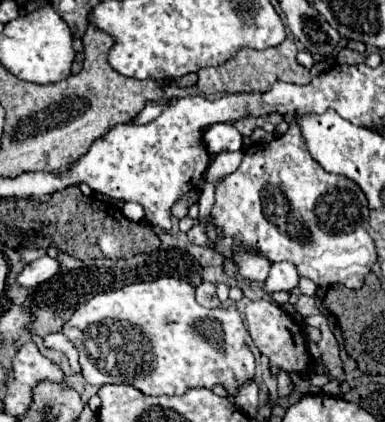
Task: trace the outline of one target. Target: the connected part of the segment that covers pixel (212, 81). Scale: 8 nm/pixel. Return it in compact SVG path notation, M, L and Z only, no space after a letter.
M290 37L284 39L280 45L276 45L272 49L266 49L266 51L244 49L236 55L236 59L224 63L224 65L200 69L200 73L198 73L200 91L204 95L210 95L210 93L250 93L250 91L264 93L274 85L274 81L308 85L312 75L310 75L308 69L304 69L296 63L296 53L298 53L298 49L296 49L296 45Z

